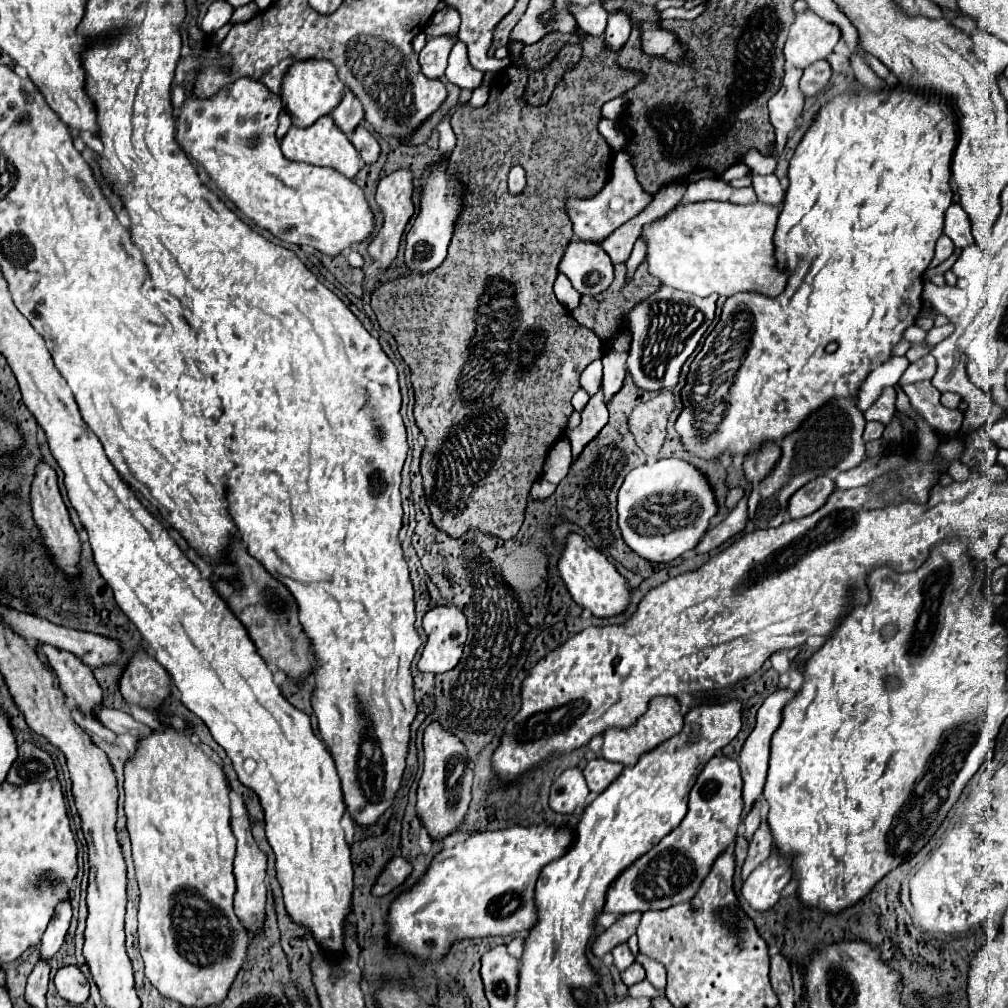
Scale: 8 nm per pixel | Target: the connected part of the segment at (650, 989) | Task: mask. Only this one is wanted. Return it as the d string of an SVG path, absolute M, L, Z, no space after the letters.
M642 980L642 982L634 984L634 986L630 986L630 996L634 996L634 998L640 998L640 996L658 998L658 996L664 996L664 990L658 990L648 980Z

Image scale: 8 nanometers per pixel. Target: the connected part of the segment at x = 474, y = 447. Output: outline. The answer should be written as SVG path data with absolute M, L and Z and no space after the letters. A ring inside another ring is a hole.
M552 32L552 34L544 36L540 42L526 46L524 52L522 52L522 62L526 64L526 70L516 68L516 66L508 66L508 68L500 70L496 74L494 82L490 84L490 98L482 108L470 108L466 104L456 108L450 122L452 122L454 134L458 138L458 144L456 144L456 148L450 156L450 160L452 160L450 176L458 178L464 186L464 198L462 198L464 208L462 208L462 214L458 216L458 226L454 226L454 238L448 246L448 258L440 268L436 268L430 274L420 276L416 272L410 272L408 276L402 276L398 280L392 280L392 282L386 282L386 284L380 284L372 292L370 306L372 306L372 310L378 318L380 328L390 332L396 338L398 352L404 358L404 362L410 366L410 380L412 380L412 388L414 388L414 418L416 418L416 424L418 424L420 432L426 438L426 446L422 450L422 460L420 460L420 474L424 478L426 504L430 508L432 524L438 530L442 530L444 534L450 534L450 538L462 538L470 530L484 532L484 534L490 534L490 536L498 536L502 540L514 538L518 534L518 530L524 522L526 496L528 496L532 484L542 478L542 466L546 462L546 456L548 456L550 448L564 436L568 418L574 412L574 408L570 404L570 398L574 396L576 390L580 389L580 374L590 362L602 358L600 338L594 332L590 332L586 328L580 328L570 318L570 312L556 300L552 286L554 286L554 280L558 276L558 272L556 272L558 262L560 262L560 258L562 258L562 254L564 254L564 250L566 250L566 246L572 238L572 222L570 222L568 214L564 212L566 198L570 198L570 196L592 198L594 194L598 194L604 188L604 184L608 180L608 166L610 166L612 150L596 128L596 124L600 120L600 108L602 108L604 102L620 96L622 92L626 92L630 88L634 88L638 84L640 76L638 76L638 72L628 72L628 70L622 70L622 68L616 66L618 52L606 50L604 38L588 36L582 44L584 52L582 52L582 58L580 58L578 66L566 70L566 76L562 76L562 80L558 82L558 88L554 90L550 102L546 106L530 106L524 100L524 86L526 86L528 74L534 72L534 70L544 68L552 60L552 56L560 50L560 46L576 42L576 40L578 40L578 36L574 36L574 34ZM512 164L520 164L526 170L526 182L528 184L520 194L510 194L508 190L504 190L504 182L506 182L504 172L508 172L512 168Z

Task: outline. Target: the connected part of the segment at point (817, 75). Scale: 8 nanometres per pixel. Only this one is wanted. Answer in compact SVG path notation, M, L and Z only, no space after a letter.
M826 60L814 62L814 66L808 66L804 70L804 76L800 78L800 90L802 92L806 90L808 96L814 96L816 92L820 92L826 86L830 74L832 74L832 68Z

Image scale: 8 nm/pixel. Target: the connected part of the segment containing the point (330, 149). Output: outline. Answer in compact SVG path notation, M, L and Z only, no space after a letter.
M332 116L320 118L310 128L292 126L288 130L288 134L284 136L280 148L282 148L282 154L286 156L286 160L306 162L306 164L312 164L312 166L328 166L328 168L338 170L346 178L354 178L358 174L358 170L360 170L360 154L358 154L358 150L352 146L348 136L342 130L338 130Z

